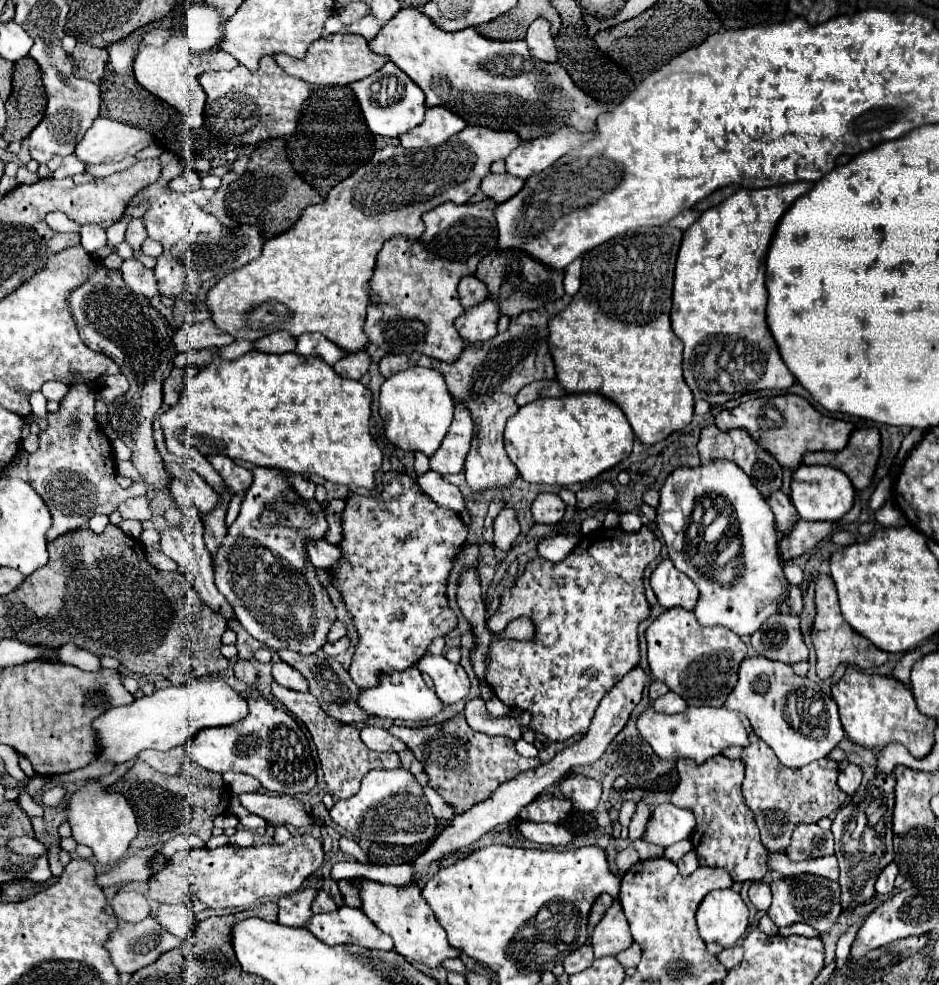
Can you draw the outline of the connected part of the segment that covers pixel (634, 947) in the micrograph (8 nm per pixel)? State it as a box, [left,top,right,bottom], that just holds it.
[617,944,641,968]

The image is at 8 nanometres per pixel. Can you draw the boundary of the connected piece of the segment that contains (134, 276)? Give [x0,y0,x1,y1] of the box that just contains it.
[121,258,159,300]

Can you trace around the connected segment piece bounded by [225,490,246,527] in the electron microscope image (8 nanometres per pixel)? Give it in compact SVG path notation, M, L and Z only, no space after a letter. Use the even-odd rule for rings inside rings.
M246 490L232 496L232 499L229 504L229 508L227 510L226 517L225 517L225 523L227 527L229 527L236 520L240 510L241 500L245 492Z

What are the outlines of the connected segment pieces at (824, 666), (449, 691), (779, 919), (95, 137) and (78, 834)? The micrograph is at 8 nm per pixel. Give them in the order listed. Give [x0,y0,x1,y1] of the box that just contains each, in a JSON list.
[[811,574,889,678],[417,654,471,704],[767,874,841,934],[75,118,153,164],[67,784,137,868]]

